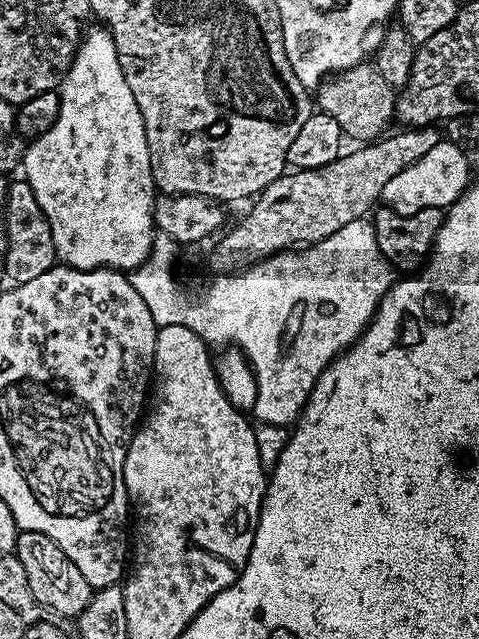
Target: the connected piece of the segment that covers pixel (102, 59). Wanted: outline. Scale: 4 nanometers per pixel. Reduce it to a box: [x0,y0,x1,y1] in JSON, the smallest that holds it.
[21,27,157,271]

